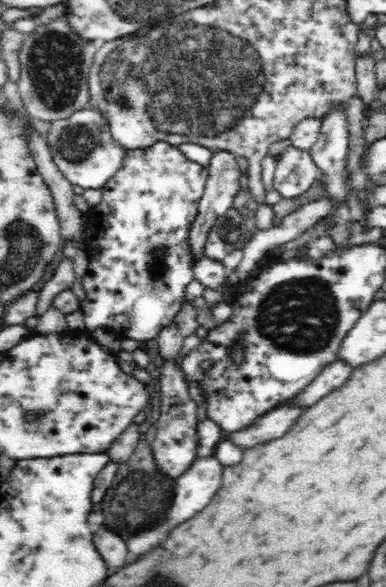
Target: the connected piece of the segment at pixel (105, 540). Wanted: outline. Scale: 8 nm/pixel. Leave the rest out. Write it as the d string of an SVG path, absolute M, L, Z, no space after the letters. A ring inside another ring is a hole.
M104 525L94 528L93 542L108 569L120 569L126 563L128 548L124 539Z

